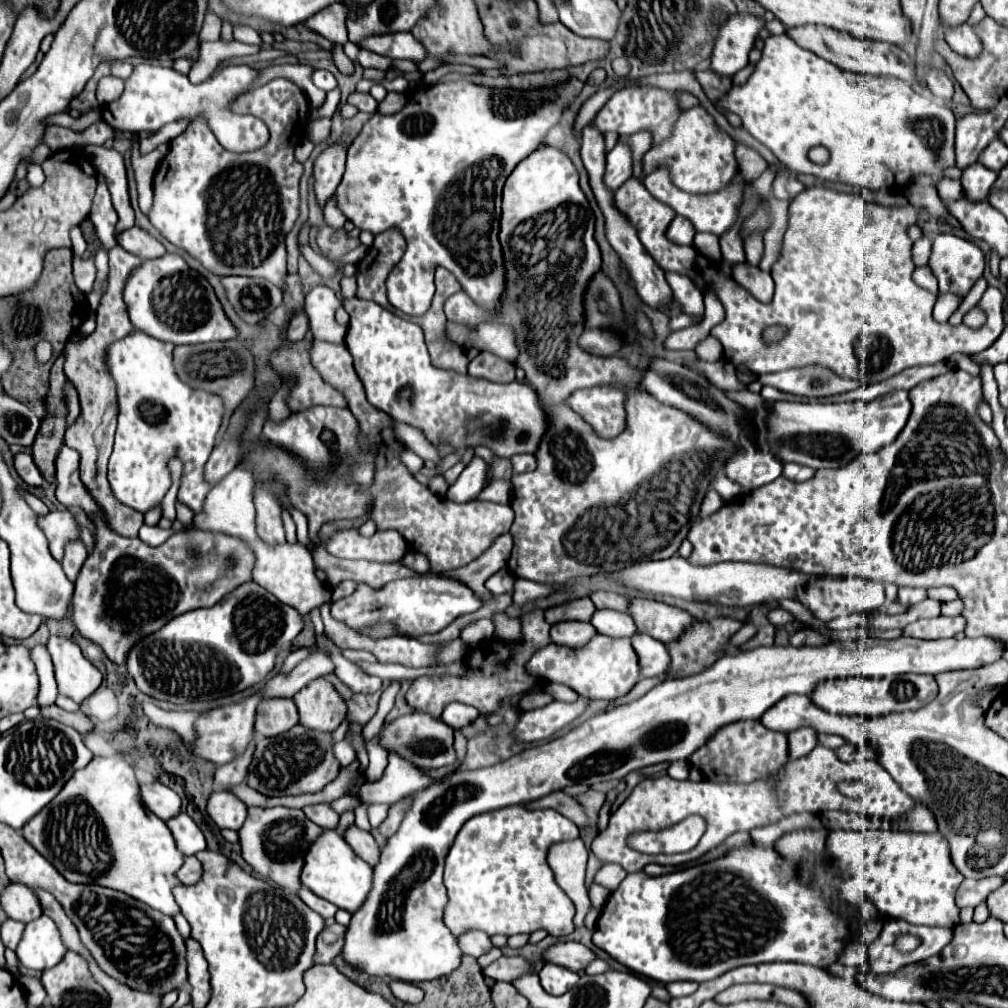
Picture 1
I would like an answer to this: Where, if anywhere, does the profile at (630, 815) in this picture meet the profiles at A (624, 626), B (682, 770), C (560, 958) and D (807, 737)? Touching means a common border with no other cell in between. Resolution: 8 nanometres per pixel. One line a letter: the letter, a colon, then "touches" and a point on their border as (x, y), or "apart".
A: apart
B: touches (675, 778)
C: apart
D: touches (804, 755)

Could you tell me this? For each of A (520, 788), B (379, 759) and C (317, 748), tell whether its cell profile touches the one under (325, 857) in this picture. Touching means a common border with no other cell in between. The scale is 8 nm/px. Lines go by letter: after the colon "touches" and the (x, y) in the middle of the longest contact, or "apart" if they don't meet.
A: touches (368, 891)
B: apart
C: apart

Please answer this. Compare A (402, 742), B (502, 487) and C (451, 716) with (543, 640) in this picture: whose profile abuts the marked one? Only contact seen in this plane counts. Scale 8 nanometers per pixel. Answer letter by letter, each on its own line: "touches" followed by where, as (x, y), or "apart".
A: touches (428, 714)
B: apart
C: touches (460, 702)

